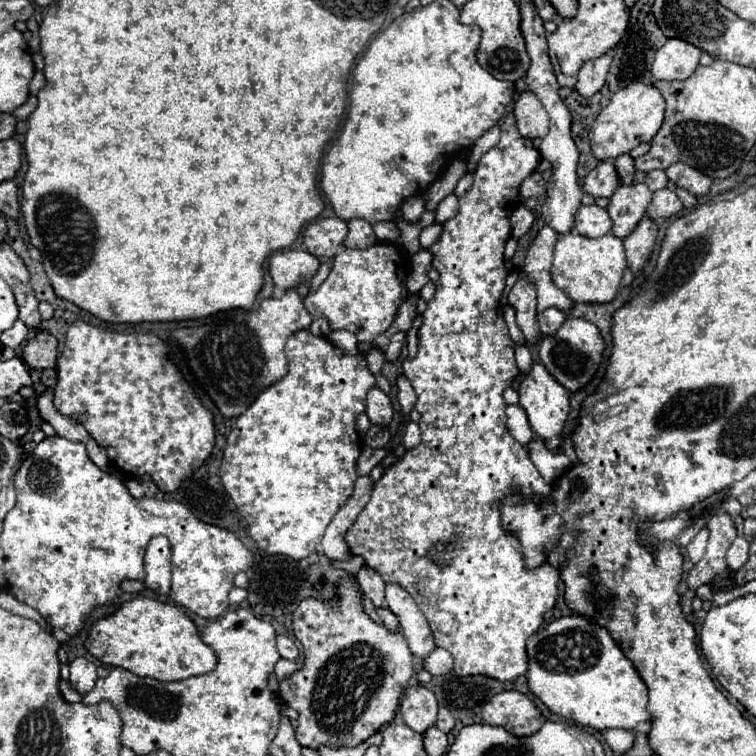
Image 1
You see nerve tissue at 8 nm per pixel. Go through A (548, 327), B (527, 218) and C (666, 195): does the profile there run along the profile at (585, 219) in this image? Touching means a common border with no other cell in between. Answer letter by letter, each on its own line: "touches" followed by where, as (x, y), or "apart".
A: apart
B: apart
C: apart

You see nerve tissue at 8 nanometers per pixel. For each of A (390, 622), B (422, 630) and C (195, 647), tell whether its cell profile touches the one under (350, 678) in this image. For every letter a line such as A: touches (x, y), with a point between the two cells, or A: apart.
A: touches (389, 630)
B: touches (407, 645)
C: apart

